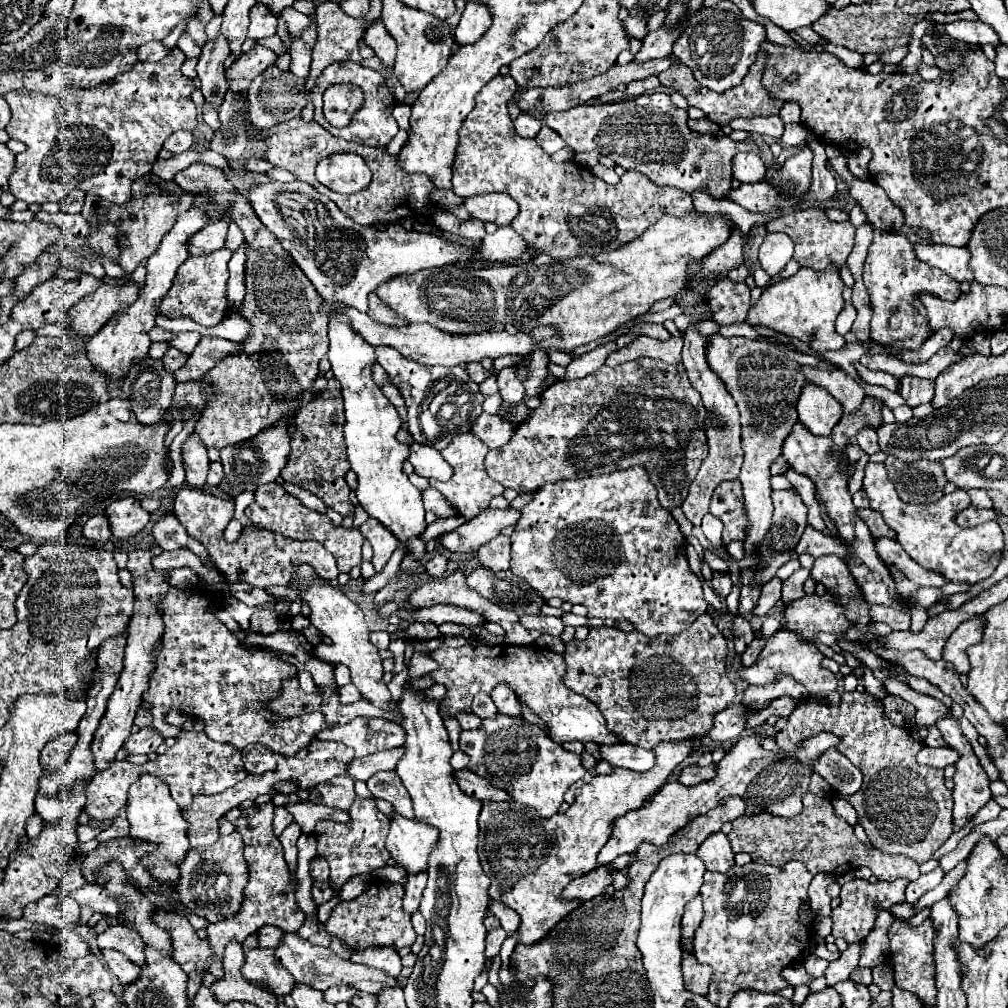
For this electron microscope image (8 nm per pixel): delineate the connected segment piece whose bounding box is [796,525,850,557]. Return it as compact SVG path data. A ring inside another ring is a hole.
M806 527L802 539L798 541L796 545L796 553L802 555L802 553L810 553L812 557L820 557L820 555L828 555L828 553L834 553L838 557L846 557L848 555L848 547L844 545L844 541L840 537L830 537L830 535L824 535L820 531L816 531L814 527Z

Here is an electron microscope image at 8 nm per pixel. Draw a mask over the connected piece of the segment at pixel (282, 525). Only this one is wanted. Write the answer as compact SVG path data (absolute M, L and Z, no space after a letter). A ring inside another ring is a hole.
M266 483L264 487L258 487L254 491L254 503L250 507L246 507L246 517L252 519L256 525L276 531L280 535L286 535L290 539L314 539L320 541L334 557L336 557L336 565L340 573L350 573L352 567L360 565L360 549L366 541L366 537L360 533L360 529L356 527L342 527L342 525L334 525L326 513L318 513L312 511L308 507L304 507L294 495L286 493L282 485L274 483Z

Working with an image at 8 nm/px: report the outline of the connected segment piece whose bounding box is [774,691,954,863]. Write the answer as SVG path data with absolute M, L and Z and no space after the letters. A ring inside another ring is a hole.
M844 693L842 701L838 705L824 705L816 701L802 701L792 715L788 717L788 723L782 731L776 733L776 743L792 751L794 743L802 741L802 737L816 735L820 731L830 731L838 737L842 737L842 747L838 749L842 755L846 755L860 771L864 773L864 783L862 789L850 797L846 797L852 807L858 813L858 823L864 827L868 839L878 851L884 851L888 855L906 855L914 859L916 863L924 863L932 859L934 851L948 841L952 835L952 791L944 787L944 771L942 769L932 769L932 767L922 767L914 761L914 755L920 751L920 743L910 739L910 729L906 727L896 727L884 717L882 703L874 699L868 693Z

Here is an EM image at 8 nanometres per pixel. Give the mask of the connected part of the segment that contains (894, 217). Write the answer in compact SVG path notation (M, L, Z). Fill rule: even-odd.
M840 155L836 159L830 159L830 165L838 173L842 183L848 187L850 195L858 201L858 205L862 207L862 211L866 213L868 221L874 227L890 231L890 229L900 229L904 225L902 213L898 211L898 207L894 207L894 203L888 199L882 187L878 187L874 181L862 181L854 177L848 169L846 157Z

